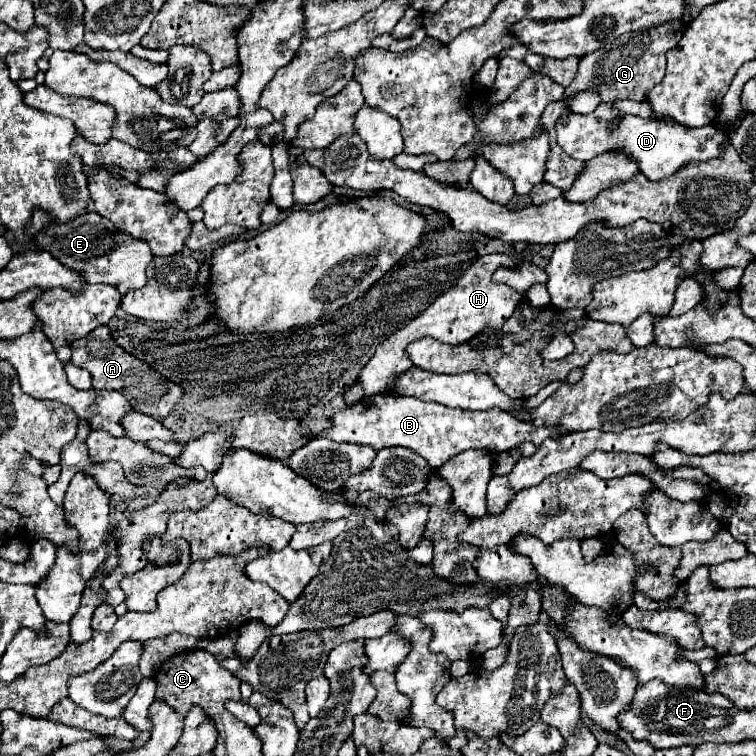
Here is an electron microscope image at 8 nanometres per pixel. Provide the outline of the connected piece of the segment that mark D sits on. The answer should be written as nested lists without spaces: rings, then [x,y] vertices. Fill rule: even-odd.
[[[602,102],[592,114],[576,114],[576,112],[562,112],[562,116],[556,122],[556,134],[558,144],[568,152],[572,158],[580,162],[588,162],[598,154],[604,152],[622,152],[630,156],[640,172],[656,182],[662,178],[672,176],[676,170],[680,170],[690,160],[710,160],[714,156],[720,156],[726,148],[726,134],[718,130],[714,124],[702,126],[702,128],[684,128],[680,124],[668,124],[656,118],[640,118],[632,114],[620,114],[612,108],[612,104]],[[618,120],[614,128],[610,128],[610,122]]]

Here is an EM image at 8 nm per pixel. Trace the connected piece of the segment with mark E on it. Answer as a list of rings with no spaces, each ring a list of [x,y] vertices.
[[[90,212],[76,216],[74,220],[66,224],[50,224],[42,232],[36,234],[34,244],[40,250],[50,252],[56,260],[60,260],[66,268],[76,268],[76,272],[82,272],[86,276],[88,284],[110,284],[120,290],[120,294],[126,294],[126,290],[142,288],[146,284],[146,266],[152,260],[150,248],[142,240],[134,240],[132,236],[122,236],[116,232],[110,220],[104,220],[102,216],[92,216]]]

